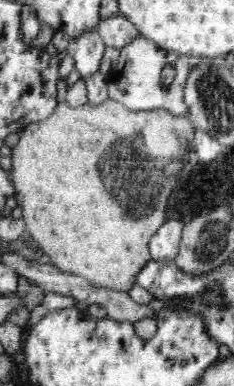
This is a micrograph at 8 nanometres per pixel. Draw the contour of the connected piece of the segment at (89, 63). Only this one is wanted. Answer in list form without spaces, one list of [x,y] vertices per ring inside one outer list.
[[[97,29],[94,33],[83,35],[70,42],[67,54],[73,59],[74,68],[81,76],[80,80],[85,81],[95,76],[95,72],[101,71],[101,62],[107,47]]]

